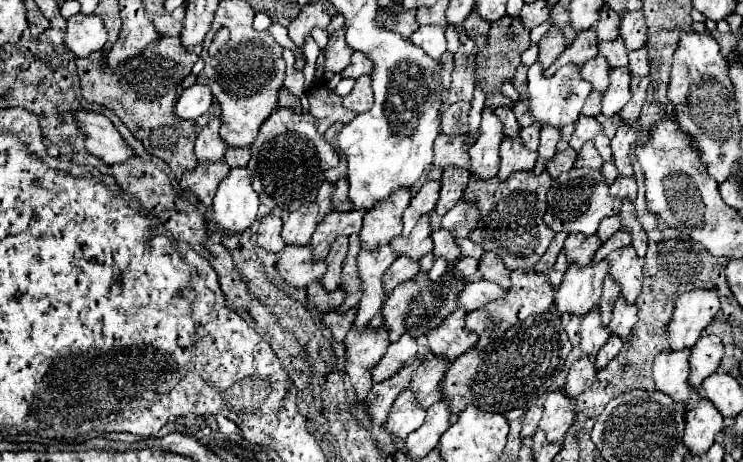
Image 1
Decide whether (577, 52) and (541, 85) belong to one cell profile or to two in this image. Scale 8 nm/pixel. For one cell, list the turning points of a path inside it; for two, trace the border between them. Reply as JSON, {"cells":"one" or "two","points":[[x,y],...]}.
{"cells":"two","points":[[544,69],[545,76],[552,76],[559,68],[570,63],[581,65],[582,67]]}

